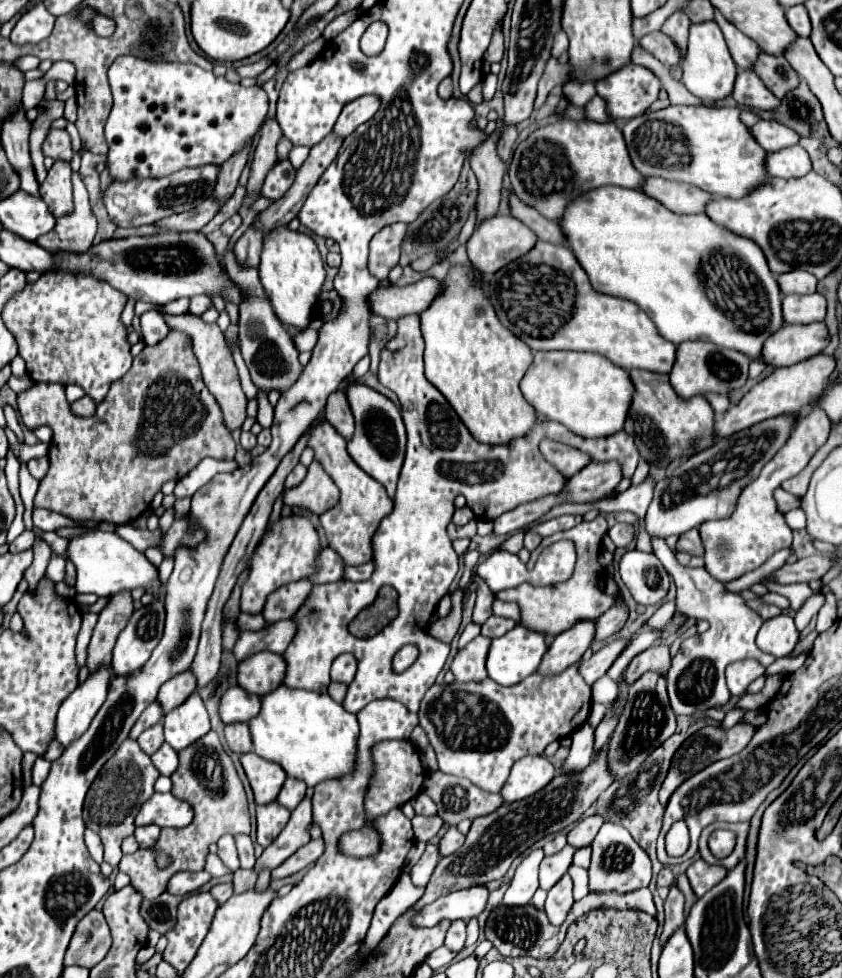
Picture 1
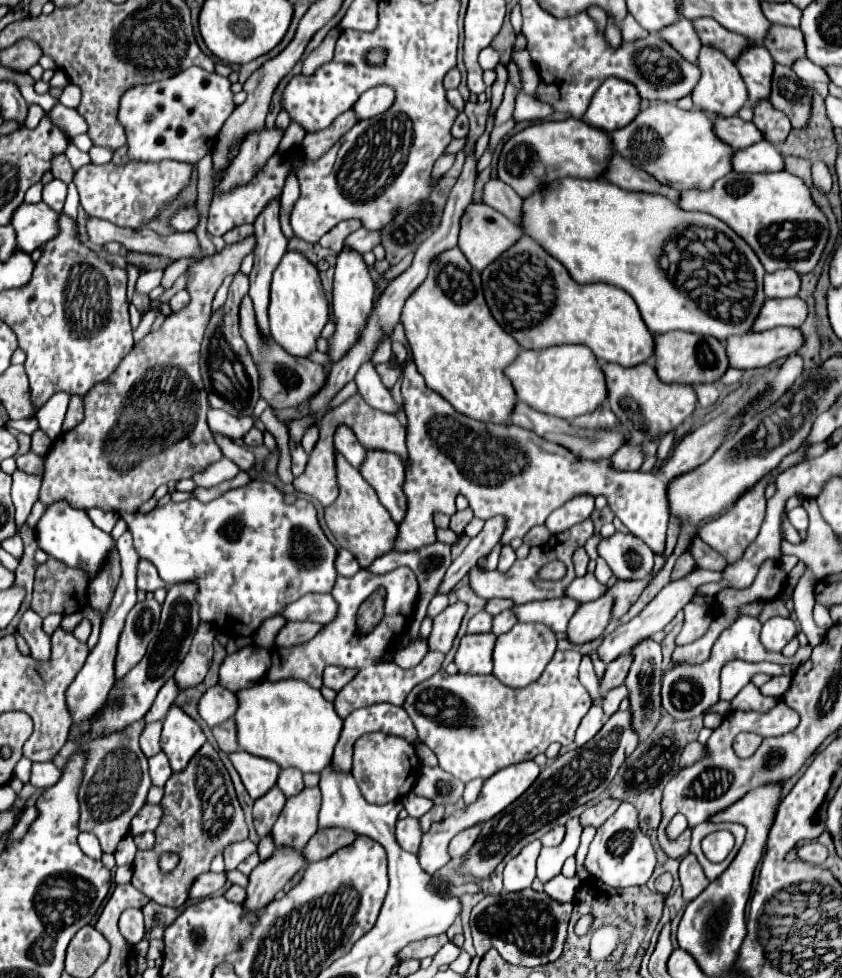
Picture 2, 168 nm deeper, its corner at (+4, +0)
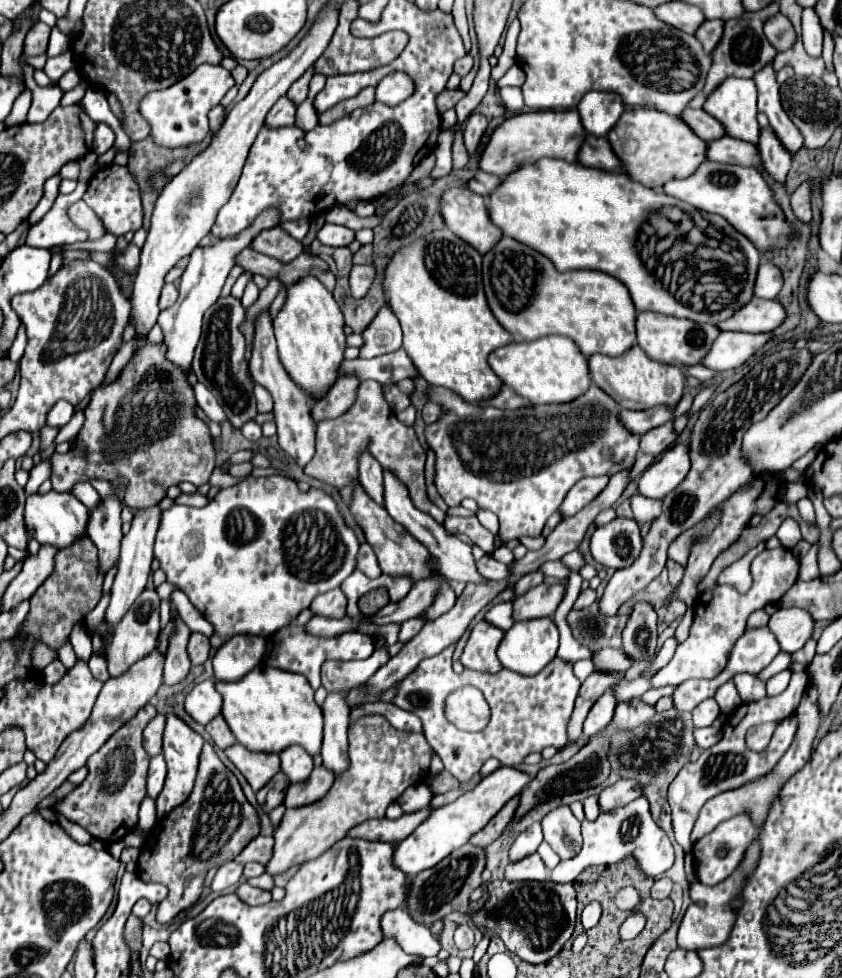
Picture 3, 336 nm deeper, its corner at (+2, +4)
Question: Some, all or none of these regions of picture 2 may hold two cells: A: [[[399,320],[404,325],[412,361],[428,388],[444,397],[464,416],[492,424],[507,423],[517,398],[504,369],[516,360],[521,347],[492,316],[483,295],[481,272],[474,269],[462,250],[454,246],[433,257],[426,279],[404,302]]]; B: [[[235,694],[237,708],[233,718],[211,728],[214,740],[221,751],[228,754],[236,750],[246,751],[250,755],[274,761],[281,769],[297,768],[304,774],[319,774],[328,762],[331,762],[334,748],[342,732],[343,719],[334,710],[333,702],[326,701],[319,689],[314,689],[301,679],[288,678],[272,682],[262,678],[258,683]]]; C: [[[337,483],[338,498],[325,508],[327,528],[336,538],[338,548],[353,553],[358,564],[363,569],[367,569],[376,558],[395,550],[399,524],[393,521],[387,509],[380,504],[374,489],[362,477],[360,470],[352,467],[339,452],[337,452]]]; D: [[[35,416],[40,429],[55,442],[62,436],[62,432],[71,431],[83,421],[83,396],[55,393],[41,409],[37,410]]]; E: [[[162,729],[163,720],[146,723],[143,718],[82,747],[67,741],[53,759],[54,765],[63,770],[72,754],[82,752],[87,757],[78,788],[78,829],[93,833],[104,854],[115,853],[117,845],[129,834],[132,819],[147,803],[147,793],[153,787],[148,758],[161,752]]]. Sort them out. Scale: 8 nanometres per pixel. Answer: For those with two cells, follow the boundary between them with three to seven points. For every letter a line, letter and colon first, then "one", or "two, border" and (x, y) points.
A: one
B: two, border (233, 717), (235, 737), (239, 749)
C: one
D: two, border (70, 396), (62, 422), (63, 431)
E: two, border (147, 723), (141, 730), (138, 738), (138, 746), (147, 758)

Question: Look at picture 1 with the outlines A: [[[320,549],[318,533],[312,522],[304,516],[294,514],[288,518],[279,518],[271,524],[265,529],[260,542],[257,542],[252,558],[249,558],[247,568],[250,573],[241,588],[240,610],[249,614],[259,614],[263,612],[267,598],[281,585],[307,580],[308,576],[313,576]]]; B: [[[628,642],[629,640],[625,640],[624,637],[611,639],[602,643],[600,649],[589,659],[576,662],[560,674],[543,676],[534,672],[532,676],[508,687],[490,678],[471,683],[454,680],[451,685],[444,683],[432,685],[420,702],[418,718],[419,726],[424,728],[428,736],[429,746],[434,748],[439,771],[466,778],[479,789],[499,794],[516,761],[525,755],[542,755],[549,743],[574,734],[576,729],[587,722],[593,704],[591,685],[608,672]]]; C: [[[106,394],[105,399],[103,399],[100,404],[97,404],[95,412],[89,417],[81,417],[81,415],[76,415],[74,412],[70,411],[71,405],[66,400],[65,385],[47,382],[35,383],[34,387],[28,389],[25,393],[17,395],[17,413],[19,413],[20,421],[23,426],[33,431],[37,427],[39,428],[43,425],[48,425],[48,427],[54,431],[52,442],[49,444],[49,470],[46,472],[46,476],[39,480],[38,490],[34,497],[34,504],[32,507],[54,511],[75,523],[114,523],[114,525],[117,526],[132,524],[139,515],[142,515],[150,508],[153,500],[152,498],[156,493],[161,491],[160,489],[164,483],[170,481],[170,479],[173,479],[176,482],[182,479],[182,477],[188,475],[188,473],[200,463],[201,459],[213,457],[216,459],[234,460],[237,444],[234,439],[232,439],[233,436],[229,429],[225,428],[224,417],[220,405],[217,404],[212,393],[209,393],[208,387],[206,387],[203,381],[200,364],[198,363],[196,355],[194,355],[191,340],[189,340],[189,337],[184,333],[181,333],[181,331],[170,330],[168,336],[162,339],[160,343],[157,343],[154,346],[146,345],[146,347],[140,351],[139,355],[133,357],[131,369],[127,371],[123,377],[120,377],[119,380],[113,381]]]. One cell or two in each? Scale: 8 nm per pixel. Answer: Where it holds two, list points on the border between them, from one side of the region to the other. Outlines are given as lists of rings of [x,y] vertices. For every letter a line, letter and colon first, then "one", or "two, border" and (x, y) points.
A: one
B: two, border (579, 662), (578, 673), (590, 686)
C: one

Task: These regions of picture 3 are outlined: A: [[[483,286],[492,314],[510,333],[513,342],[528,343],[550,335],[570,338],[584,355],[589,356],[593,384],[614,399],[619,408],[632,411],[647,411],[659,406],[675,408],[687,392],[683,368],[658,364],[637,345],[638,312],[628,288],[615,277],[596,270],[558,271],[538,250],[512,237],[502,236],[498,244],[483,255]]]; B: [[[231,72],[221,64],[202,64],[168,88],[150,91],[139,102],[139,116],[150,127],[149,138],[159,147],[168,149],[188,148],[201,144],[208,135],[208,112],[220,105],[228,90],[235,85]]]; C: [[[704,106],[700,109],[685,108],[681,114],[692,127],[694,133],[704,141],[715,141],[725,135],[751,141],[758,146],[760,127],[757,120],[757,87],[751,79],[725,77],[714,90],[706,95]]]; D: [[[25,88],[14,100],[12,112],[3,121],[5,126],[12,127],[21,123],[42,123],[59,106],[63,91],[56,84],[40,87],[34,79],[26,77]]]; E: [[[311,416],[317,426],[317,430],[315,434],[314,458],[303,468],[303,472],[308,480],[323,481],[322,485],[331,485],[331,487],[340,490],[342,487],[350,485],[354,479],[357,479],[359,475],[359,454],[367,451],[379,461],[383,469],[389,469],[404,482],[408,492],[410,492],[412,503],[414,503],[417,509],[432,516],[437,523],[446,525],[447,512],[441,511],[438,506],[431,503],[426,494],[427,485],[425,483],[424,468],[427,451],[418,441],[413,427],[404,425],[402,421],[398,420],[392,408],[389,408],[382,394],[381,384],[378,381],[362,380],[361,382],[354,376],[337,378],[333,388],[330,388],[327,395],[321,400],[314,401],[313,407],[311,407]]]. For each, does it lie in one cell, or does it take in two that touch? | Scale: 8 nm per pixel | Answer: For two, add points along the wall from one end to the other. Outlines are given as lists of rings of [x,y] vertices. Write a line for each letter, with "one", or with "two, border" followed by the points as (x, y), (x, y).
A: two, border (636, 345), (617, 356), (600, 353), (594, 353), (589, 356)
B: one
C: two, border (701, 109), (713, 116), (723, 126), (726, 134)
D: two, border (25, 88), (27, 87), (31, 93), (25, 122)
E: two, border (361, 382), (356, 388), (353, 403), (345, 411), (335, 417), (320, 420), (316, 425)

